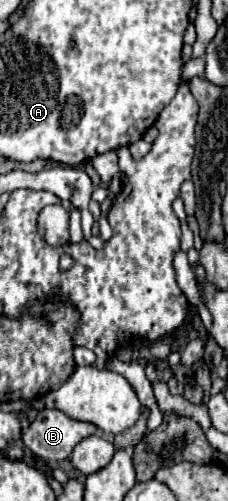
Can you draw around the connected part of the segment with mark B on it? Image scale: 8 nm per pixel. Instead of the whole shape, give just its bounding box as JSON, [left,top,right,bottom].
[22,408,98,460]

